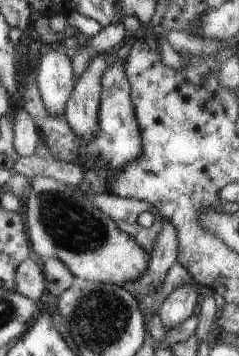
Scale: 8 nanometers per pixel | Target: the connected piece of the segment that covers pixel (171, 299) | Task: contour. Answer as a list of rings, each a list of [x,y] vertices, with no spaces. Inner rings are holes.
[[[192,284],[177,286],[163,302],[157,312],[166,330],[189,319],[198,303],[197,289]]]

